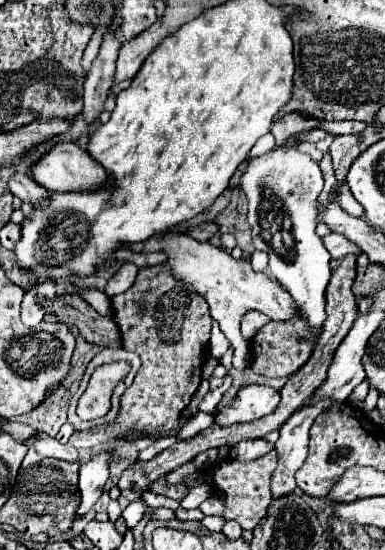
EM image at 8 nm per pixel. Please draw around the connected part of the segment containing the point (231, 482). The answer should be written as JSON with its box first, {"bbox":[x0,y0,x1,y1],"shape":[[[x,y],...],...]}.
{"bbox":[205,450,277,530],"shape":[[[271,450],[267,456],[261,456],[261,458],[251,460],[251,462],[223,460],[223,464],[219,464],[219,472],[215,470],[215,466],[209,466],[209,470],[205,470],[205,482],[213,490],[223,492],[227,498],[227,508],[223,512],[223,518],[237,520],[241,524],[241,528],[253,530],[255,524],[259,522],[259,518],[265,516],[267,506],[271,502],[269,480],[273,476],[275,468],[277,468],[277,452],[275,450]]]}

